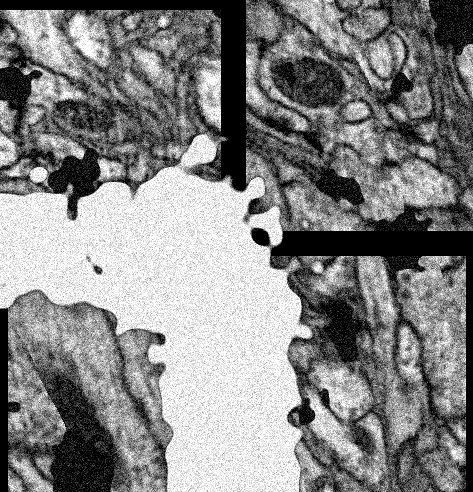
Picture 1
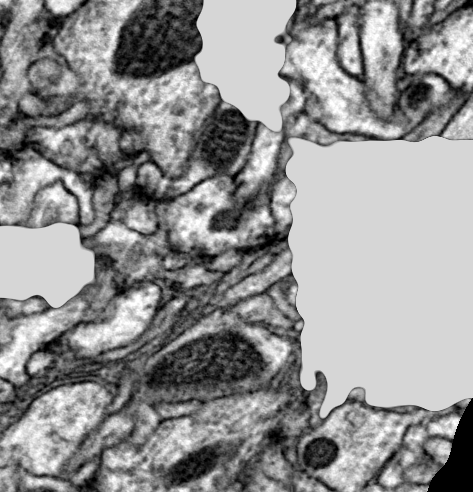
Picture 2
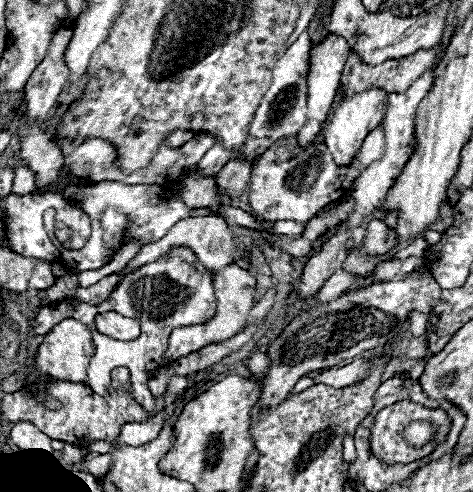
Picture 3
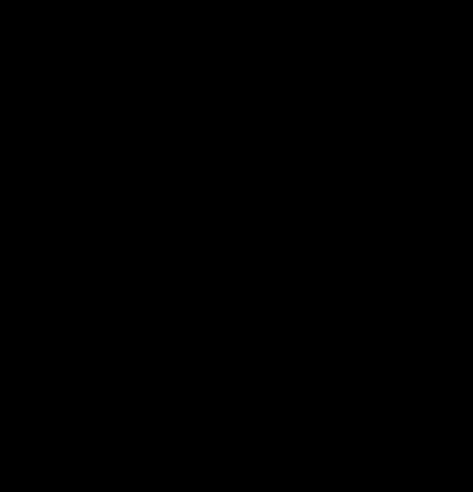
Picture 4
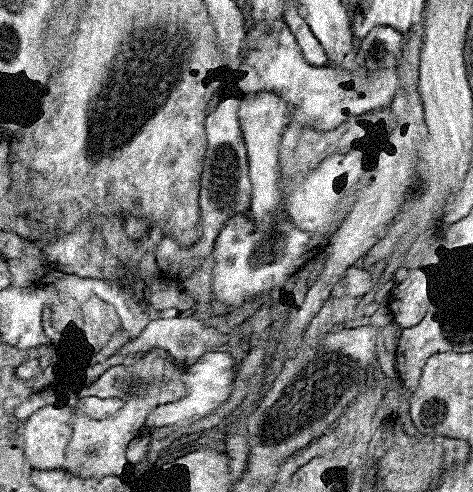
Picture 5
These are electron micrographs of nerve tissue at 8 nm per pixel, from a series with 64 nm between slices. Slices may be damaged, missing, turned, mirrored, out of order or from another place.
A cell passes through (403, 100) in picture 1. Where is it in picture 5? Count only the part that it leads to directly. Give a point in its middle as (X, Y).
(31, 371)

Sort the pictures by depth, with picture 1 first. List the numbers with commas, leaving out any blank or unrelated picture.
1, 3, 5, 2

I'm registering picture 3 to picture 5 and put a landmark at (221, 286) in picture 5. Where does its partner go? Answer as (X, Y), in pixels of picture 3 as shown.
(250, 199)

